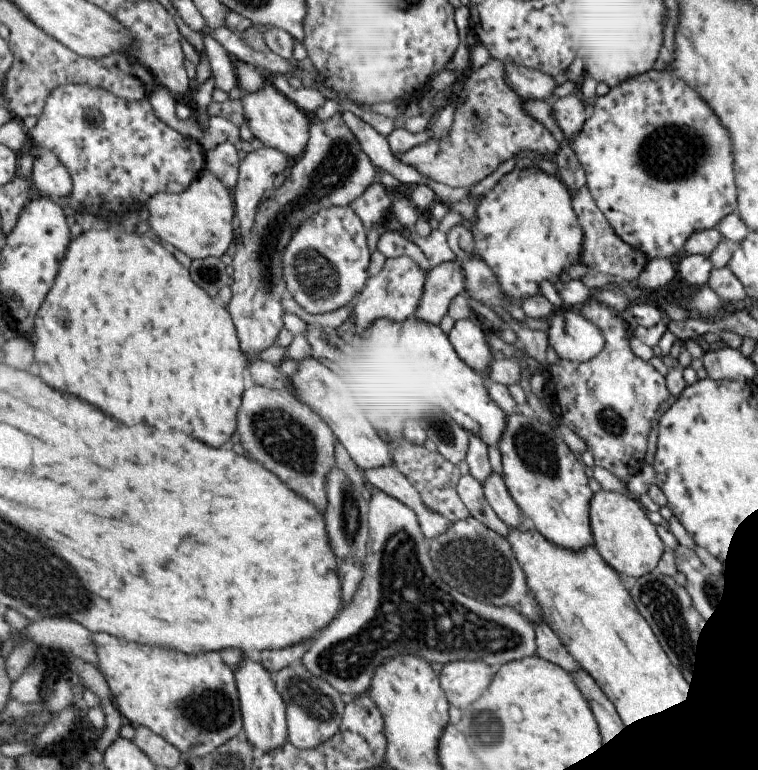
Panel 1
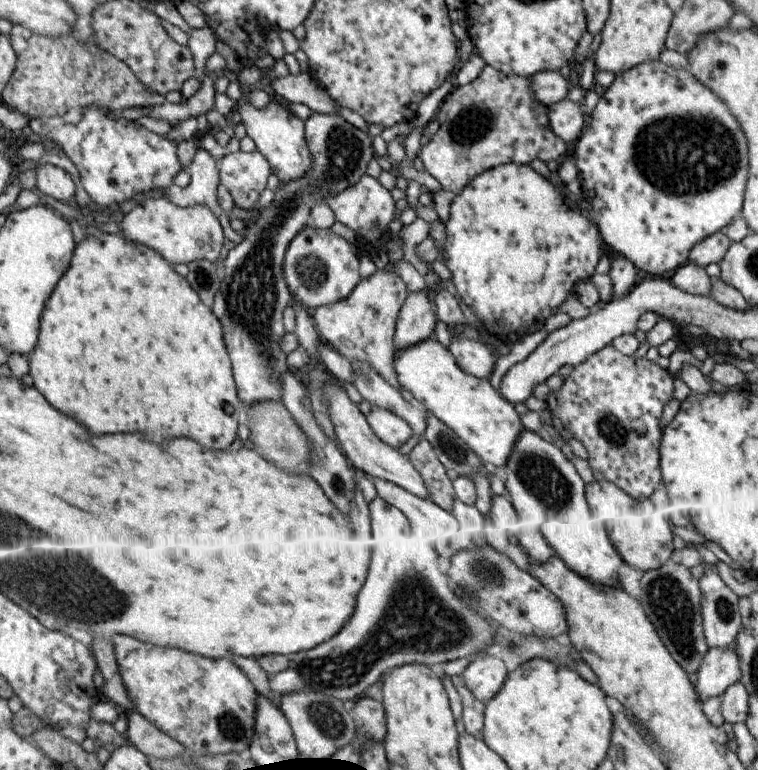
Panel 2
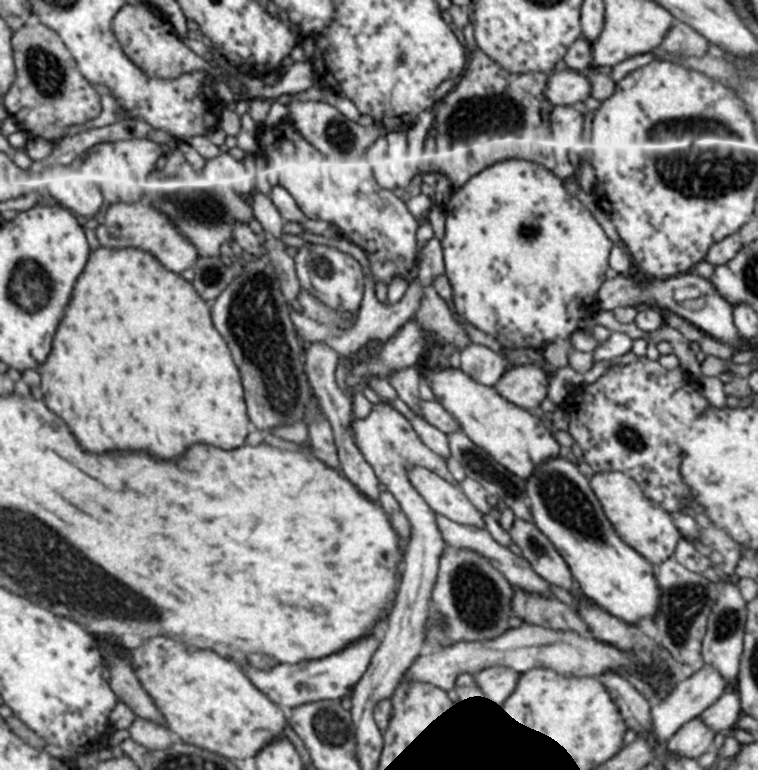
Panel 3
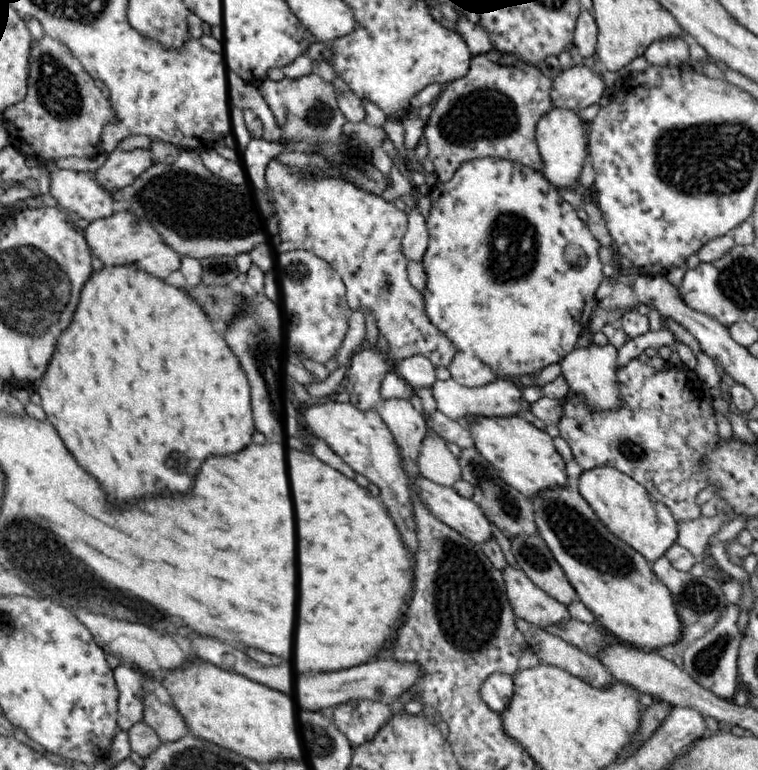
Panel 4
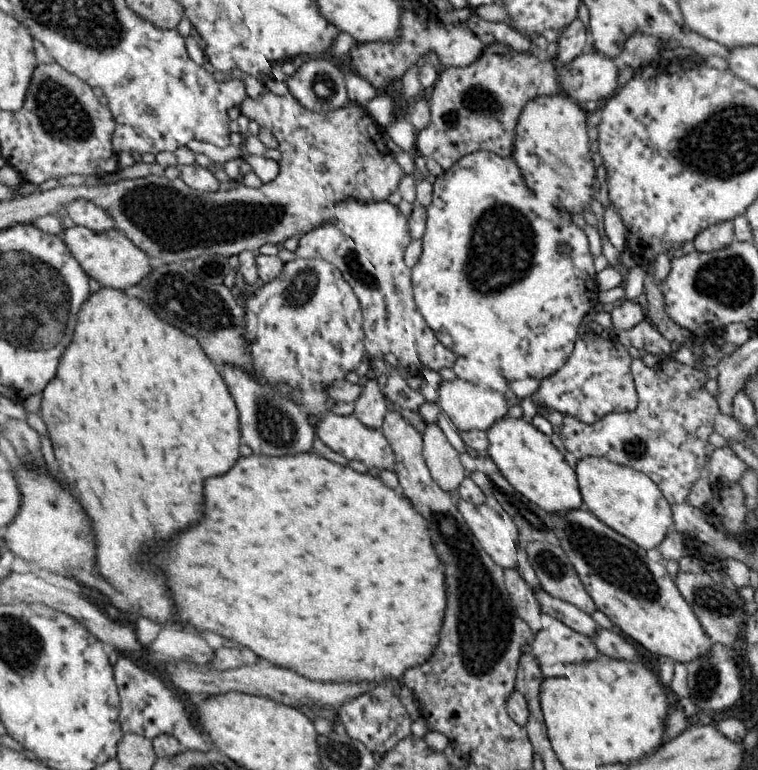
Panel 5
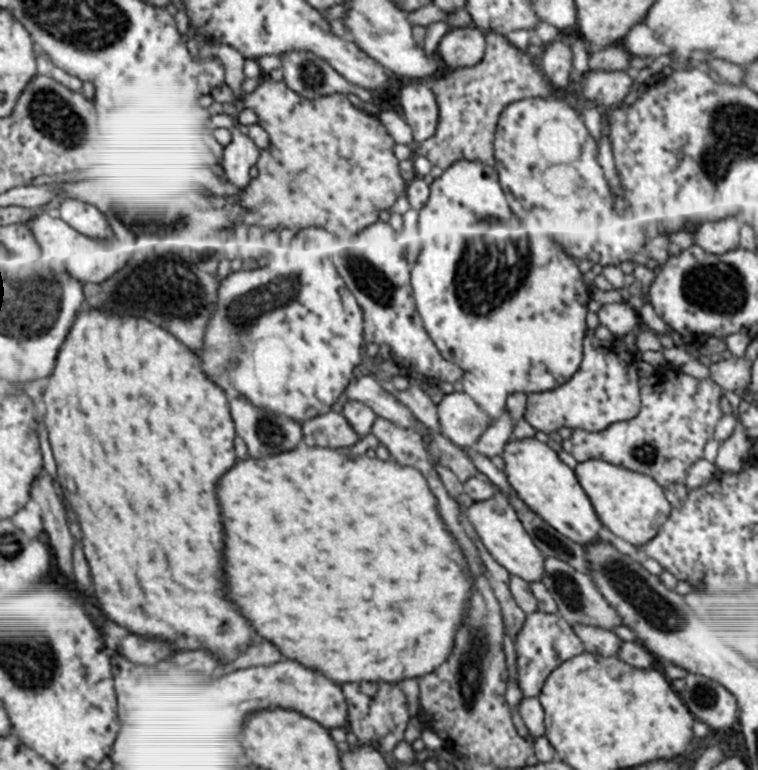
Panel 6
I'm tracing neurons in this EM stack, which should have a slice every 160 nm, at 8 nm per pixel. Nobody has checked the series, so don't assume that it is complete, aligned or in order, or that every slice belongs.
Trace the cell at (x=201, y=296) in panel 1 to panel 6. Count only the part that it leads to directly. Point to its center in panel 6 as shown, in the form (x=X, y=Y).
(x=138, y=435)

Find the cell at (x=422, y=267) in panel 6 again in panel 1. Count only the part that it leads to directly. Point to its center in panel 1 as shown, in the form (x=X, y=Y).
(x=525, y=230)

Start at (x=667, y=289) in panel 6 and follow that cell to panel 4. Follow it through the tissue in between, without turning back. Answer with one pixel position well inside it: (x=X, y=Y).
(x=742, y=285)

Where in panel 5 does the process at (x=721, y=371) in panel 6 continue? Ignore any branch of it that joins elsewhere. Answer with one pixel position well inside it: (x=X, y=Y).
(x=733, y=370)

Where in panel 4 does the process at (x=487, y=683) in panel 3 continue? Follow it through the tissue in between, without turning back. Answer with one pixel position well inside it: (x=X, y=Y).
(x=496, y=690)

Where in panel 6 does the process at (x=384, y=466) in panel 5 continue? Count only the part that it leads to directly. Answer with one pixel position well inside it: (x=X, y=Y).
(x=331, y=431)

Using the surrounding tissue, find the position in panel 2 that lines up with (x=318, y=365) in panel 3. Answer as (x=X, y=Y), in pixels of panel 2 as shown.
(x=310, y=365)

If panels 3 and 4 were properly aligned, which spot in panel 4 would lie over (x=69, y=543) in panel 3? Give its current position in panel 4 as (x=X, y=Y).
(x=70, y=542)

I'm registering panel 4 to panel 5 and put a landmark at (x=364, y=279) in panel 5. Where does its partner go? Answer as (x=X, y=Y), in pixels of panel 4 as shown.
(x=348, y=275)

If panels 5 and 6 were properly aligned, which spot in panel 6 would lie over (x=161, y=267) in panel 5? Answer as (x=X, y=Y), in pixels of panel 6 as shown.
(x=163, y=260)

